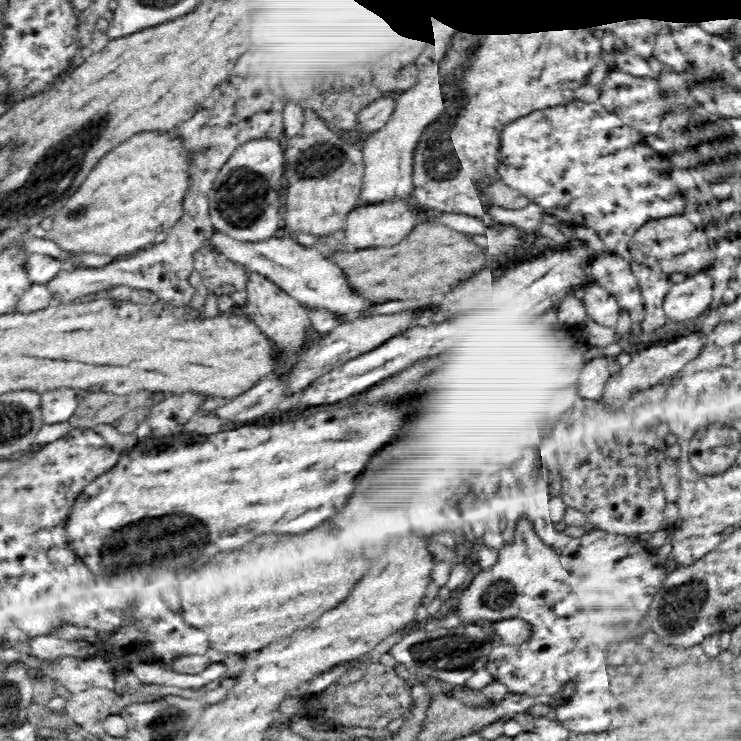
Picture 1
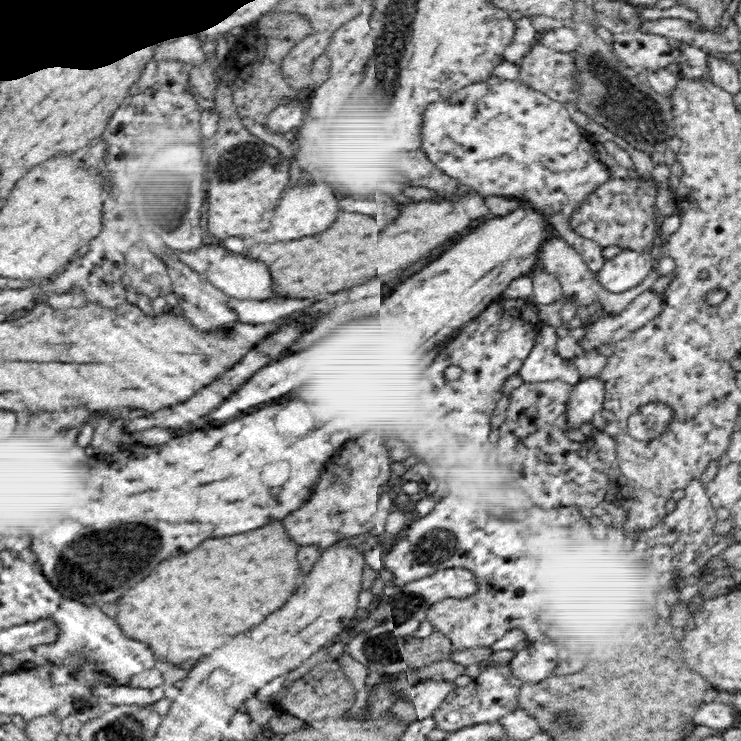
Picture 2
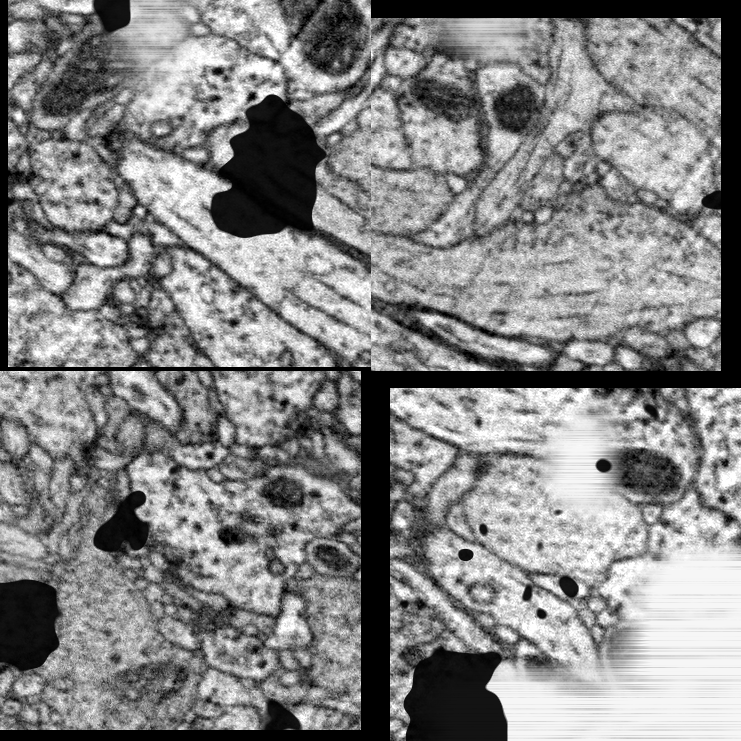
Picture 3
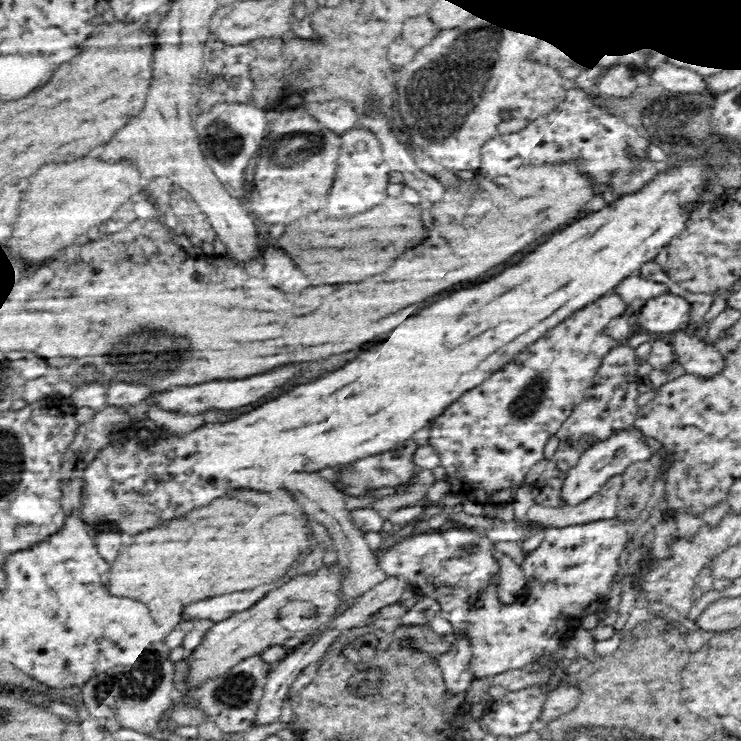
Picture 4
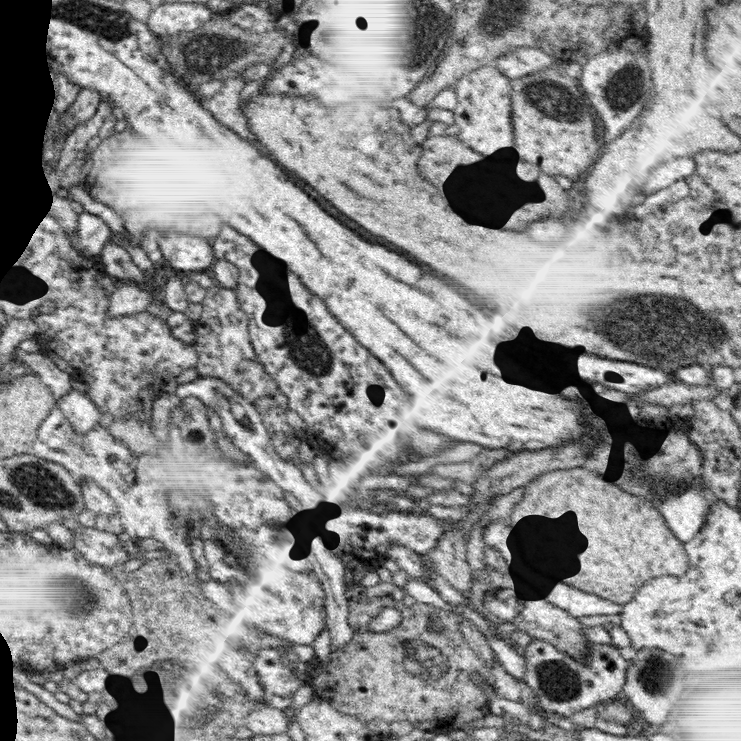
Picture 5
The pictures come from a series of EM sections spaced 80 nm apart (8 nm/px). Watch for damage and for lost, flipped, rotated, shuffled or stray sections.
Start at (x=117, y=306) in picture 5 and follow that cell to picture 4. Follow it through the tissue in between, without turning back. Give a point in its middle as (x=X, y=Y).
(x=699, y=357)

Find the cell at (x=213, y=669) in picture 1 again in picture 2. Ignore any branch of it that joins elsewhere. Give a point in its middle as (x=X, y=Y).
(x=116, y=697)

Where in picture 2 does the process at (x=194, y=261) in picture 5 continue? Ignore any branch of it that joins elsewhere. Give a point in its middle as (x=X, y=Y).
(x=626, y=270)

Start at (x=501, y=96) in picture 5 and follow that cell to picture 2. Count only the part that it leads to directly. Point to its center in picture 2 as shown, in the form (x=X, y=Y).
(x=308, y=208)

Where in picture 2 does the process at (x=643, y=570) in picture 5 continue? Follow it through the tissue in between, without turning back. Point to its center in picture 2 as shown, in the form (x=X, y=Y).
(x=186, y=610)

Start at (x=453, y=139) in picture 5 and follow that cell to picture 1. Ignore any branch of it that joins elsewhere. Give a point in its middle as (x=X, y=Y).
(x=434, y=260)

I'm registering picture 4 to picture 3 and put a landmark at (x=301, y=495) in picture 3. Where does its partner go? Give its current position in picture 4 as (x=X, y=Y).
(x=451, y=552)

